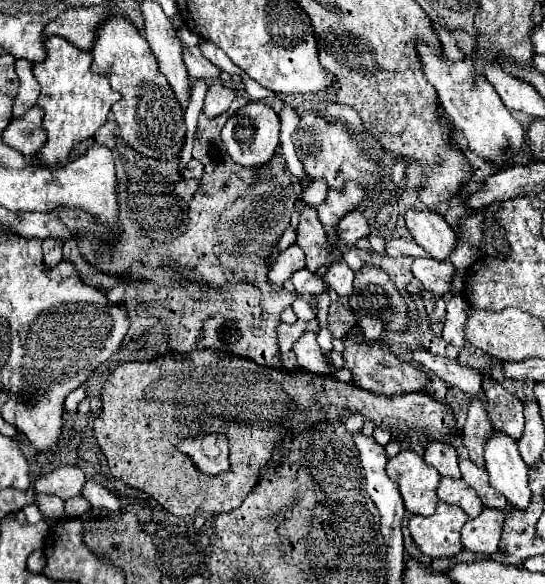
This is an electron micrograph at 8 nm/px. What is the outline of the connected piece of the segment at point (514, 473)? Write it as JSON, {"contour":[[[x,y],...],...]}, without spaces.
{"contour":[[[494,429],[484,445],[484,461],[484,467],[490,475],[490,485],[512,505],[522,509],[528,507],[528,469],[520,457],[518,443],[504,431]]]}

